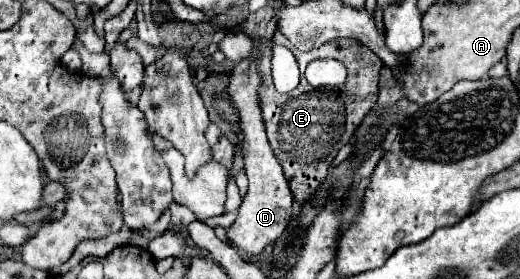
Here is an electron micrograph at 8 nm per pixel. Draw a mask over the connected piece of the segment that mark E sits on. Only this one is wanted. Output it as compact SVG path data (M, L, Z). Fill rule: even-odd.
M276 32L272 44L282 44L282 46L290 48L292 54L296 56L302 72L304 72L304 64L310 64L312 60L318 60L318 58L334 58L334 60L342 62L348 70L348 78L342 86L310 88L310 84L302 76L296 90L292 90L288 94L280 94L280 92L276 92L274 82L272 82L272 68L270 68L272 48L266 46L262 50L264 54L260 60L260 72L262 72L264 84L260 88L260 108L262 108L264 122L266 122L268 142L278 158L280 166L284 168L284 176L290 184L294 200L298 204L306 204L314 196L320 182L326 178L328 168L330 168L332 160L336 158L338 150L350 140L350 136L360 126L362 118L376 104L382 62L374 52L370 52L364 44L360 44L352 38L338 38L338 40L322 44L320 48L316 48L312 52L300 52L280 32Z

